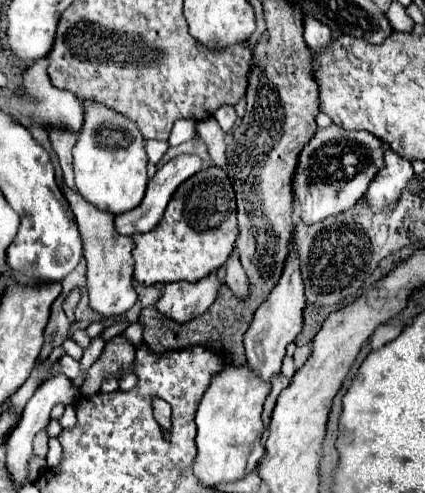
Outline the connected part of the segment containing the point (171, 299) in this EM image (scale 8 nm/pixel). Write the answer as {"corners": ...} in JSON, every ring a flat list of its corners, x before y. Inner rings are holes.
{"corners":[[216,272,204,276,194,284,190,282,166,284,162,290,162,298,158,300,158,304,154,304,154,308,176,322,188,322,190,318,204,314,210,308,210,304,214,304,218,288,222,284,224,280]]}

